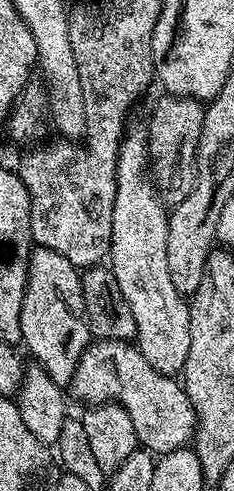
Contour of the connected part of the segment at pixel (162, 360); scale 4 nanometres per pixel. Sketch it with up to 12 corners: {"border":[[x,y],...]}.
{"border":[[146,126],[117,157],[109,266],[162,375],[189,357]]}

